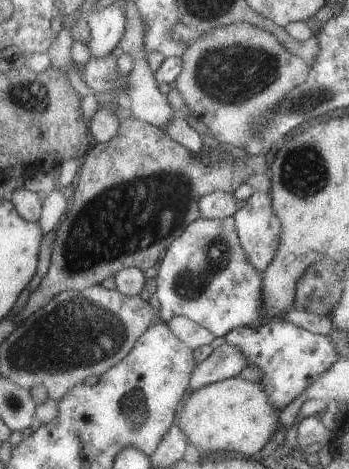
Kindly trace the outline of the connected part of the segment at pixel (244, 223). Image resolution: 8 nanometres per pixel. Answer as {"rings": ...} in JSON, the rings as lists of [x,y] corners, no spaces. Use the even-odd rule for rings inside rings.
{"rings":[[[254,191],[244,203],[240,204],[232,218],[234,231],[246,261],[254,270],[262,274],[270,260],[274,257],[281,232],[278,218],[276,218],[271,208],[269,192]]]}

